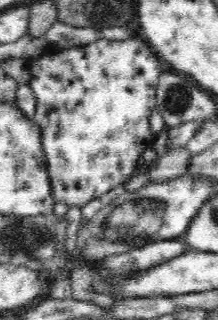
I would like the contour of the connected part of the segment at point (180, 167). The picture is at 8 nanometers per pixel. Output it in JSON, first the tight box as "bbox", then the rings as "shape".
{"bbox":[149,149,192,183],"shape":[[[174,149],[166,155],[160,155],[152,161],[149,169],[149,179],[152,183],[162,183],[170,179],[178,179],[187,174],[192,153],[186,149]]]}

